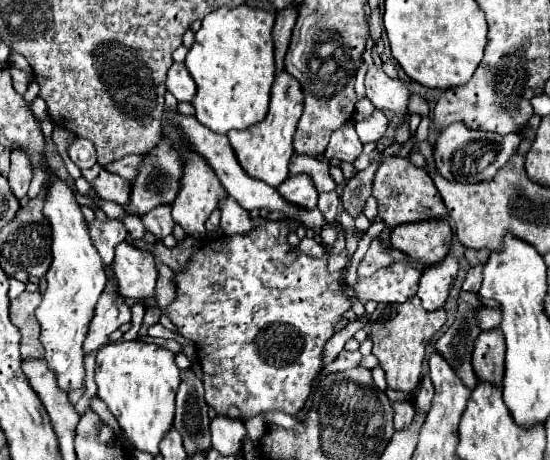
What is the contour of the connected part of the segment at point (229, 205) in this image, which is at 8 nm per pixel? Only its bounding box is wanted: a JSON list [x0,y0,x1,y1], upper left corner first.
[219,197,267,235]

